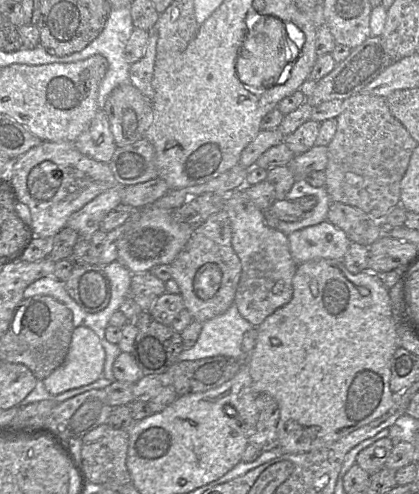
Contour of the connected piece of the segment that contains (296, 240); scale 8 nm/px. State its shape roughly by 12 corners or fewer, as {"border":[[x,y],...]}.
{"border":[[327,220],[287,237],[296,265],[342,260],[351,243]]}

